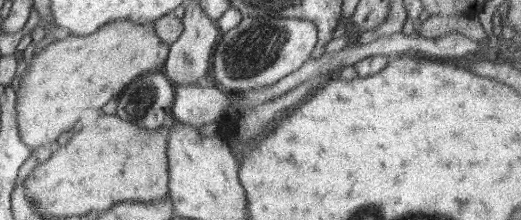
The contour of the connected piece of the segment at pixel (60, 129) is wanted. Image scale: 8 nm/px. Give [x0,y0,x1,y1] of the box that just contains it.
[16,19,169,149]

